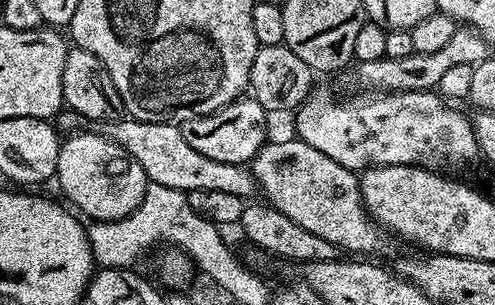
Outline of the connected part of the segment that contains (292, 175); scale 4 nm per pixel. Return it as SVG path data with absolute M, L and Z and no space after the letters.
M298 138L292 140L276 140L265 143L260 152L250 161L250 171L256 180L256 187L262 193L263 199L271 204L286 218L298 222L310 234L318 234L318 238L326 238L326 242L333 244L337 250L346 251L348 254L368 254L364 252L384 252L388 248L389 233L383 231L364 209L360 197L360 182L357 173L346 170L334 162L334 158L326 158L322 150L314 150L314 146L306 146Z

